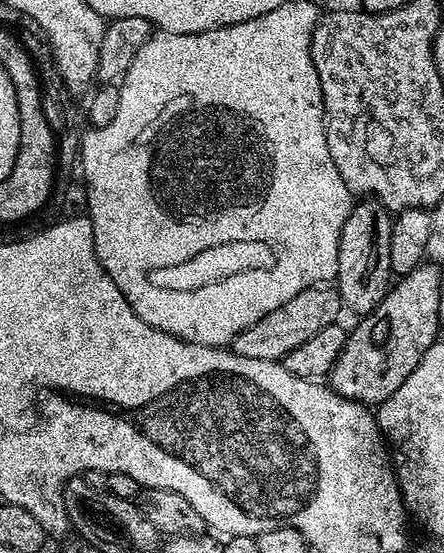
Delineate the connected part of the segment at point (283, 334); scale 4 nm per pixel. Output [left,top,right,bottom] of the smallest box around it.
[228,285,343,361]

